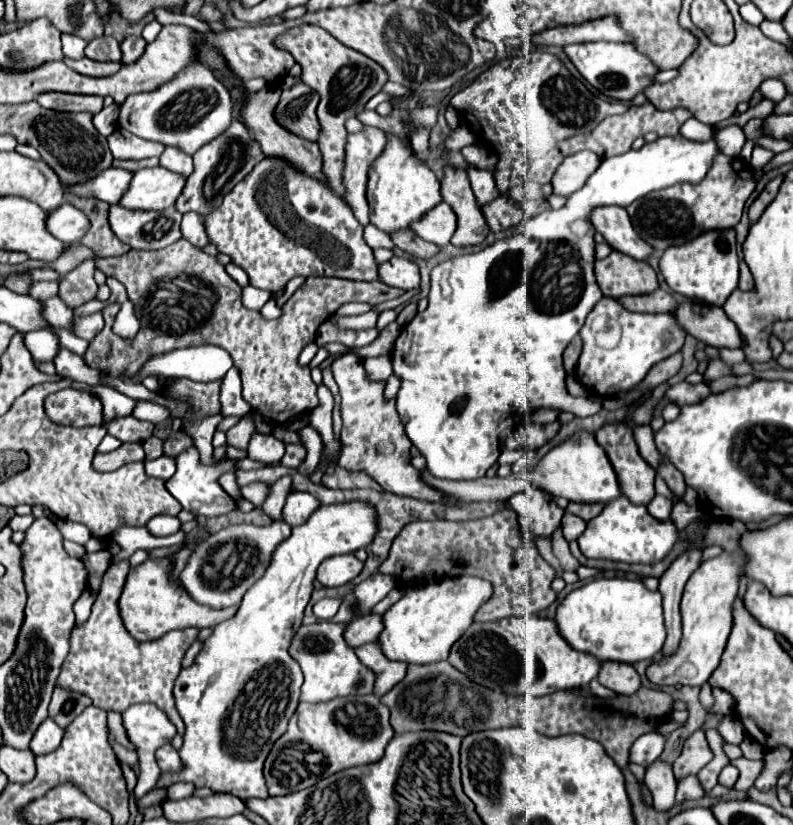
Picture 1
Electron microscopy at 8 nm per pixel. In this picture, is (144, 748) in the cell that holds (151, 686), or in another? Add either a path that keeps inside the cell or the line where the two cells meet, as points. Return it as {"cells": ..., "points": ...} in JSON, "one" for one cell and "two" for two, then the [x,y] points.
{"cells":"two","points":[[122,713],[129,706],[133,706],[133,704],[154,704],[175,725],[178,735]]}

